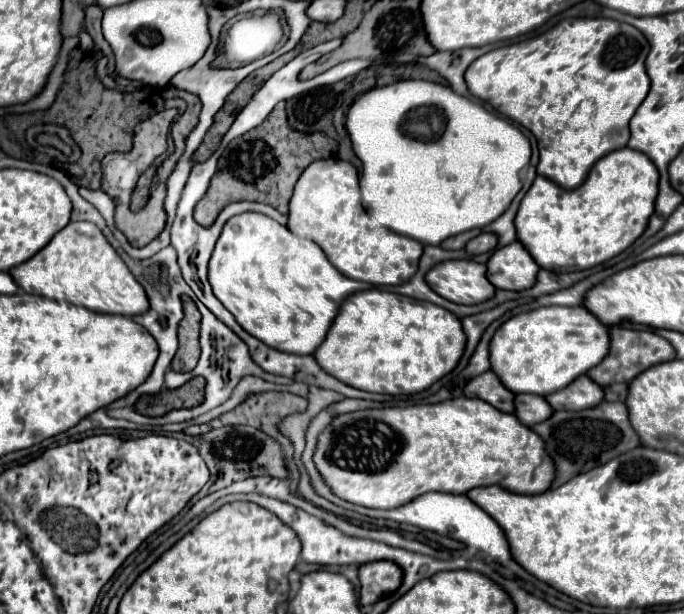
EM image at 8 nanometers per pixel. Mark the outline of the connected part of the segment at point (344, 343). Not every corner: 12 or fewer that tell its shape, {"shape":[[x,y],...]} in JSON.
{"shape":[[386,290],[348,296],[314,358],[358,390],[452,372],[460,320]]}

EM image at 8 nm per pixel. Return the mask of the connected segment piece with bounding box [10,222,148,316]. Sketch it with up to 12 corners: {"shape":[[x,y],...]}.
{"shape":[[92,222],[10,268],[28,294],[136,316],[144,288]]}

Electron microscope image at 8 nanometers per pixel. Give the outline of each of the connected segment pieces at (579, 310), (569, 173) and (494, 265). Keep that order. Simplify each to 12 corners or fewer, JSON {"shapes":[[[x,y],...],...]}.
{"shapes":[[[582,306],[508,318],[490,366],[514,394],[552,394],[608,352]],[[564,18],[468,66],[572,190],[650,90],[630,24]],[[512,242],[486,262],[488,280],[502,290],[526,290],[538,266]]]}

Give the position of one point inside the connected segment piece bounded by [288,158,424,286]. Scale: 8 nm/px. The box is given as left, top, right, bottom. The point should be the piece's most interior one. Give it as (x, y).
(326, 206)

